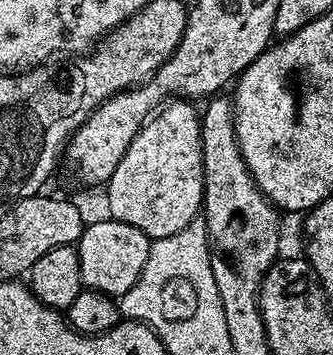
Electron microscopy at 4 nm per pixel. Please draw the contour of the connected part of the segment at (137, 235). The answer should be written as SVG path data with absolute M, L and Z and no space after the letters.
M110 217L102 218L84 226L83 236L77 244L81 277L84 288L118 297L133 289L133 285L141 277L141 269L145 269L152 240L141 233L141 229L133 229L133 225L125 225Z

